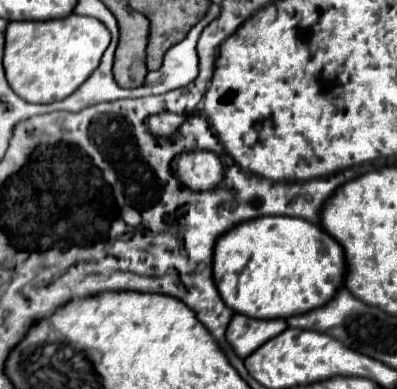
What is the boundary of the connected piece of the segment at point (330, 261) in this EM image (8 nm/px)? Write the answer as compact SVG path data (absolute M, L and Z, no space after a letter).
M260 216L232 226L214 246L212 278L234 312L250 318L288 318L326 304L344 286L344 250L318 224L290 216Z

